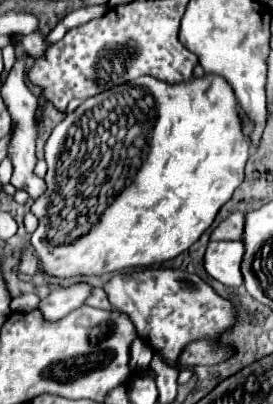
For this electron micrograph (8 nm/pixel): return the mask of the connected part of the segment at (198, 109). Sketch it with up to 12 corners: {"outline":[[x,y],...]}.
{"outline":[[140,76],[46,142],[52,276],[188,250],[244,178],[232,86]]}

